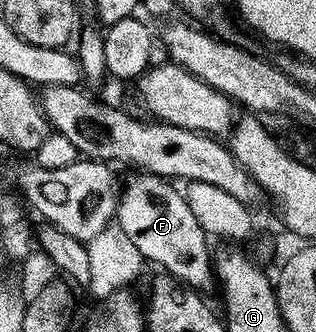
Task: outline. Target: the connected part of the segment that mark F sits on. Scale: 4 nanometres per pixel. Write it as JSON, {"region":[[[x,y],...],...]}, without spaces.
{"region":[[[132,173],[128,184],[123,184],[116,201],[115,222],[125,231],[126,236],[134,241],[135,248],[141,253],[141,257],[149,264],[157,263],[161,272],[171,275],[183,284],[187,284],[193,290],[204,293],[208,286],[214,283],[214,255],[208,252],[209,236],[198,225],[198,217],[194,217],[190,205],[184,200],[181,188],[173,185],[163,175],[150,175],[147,173]]]}

